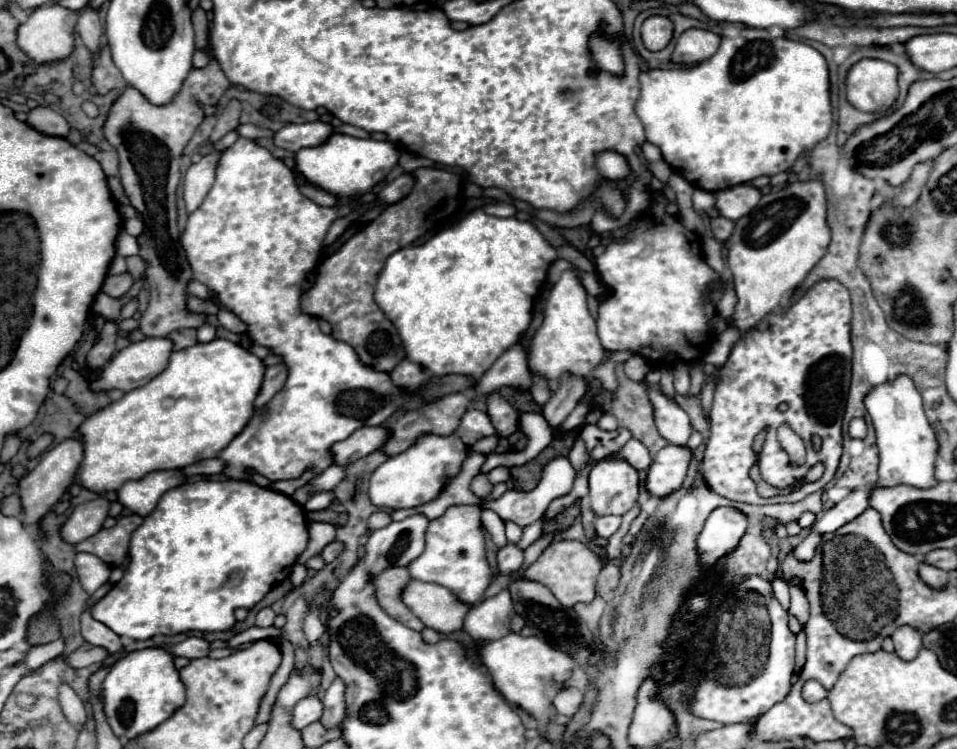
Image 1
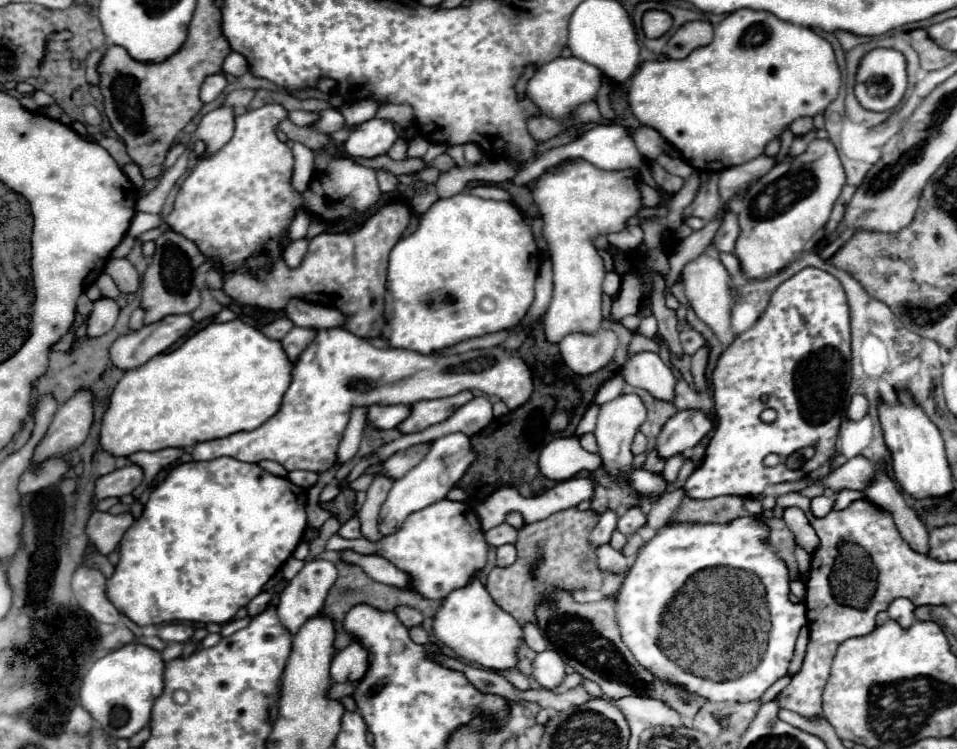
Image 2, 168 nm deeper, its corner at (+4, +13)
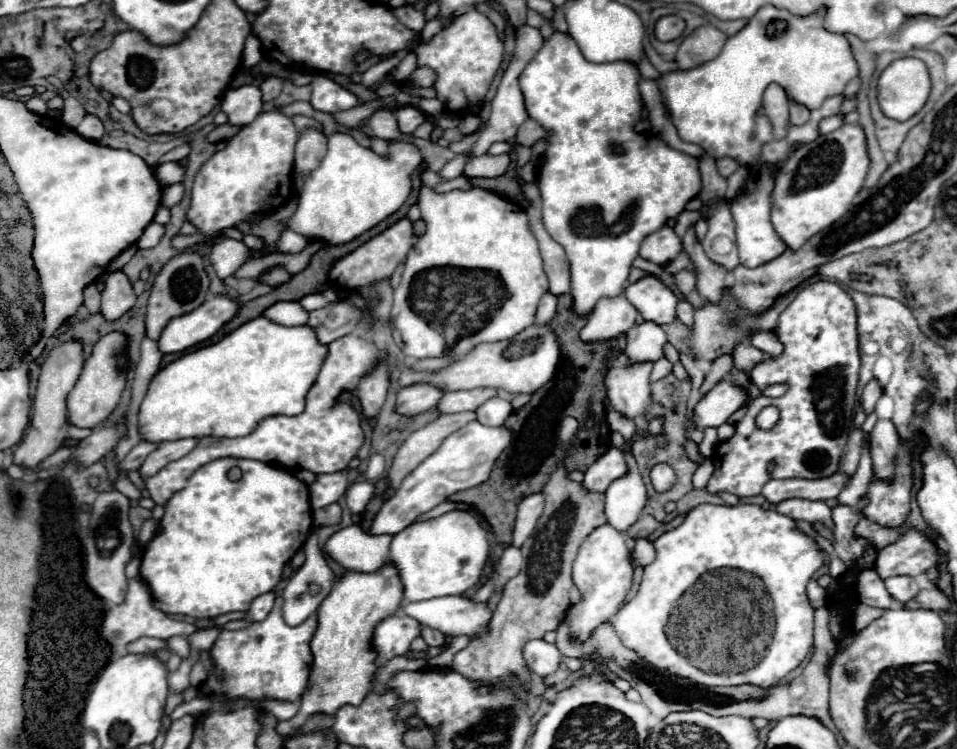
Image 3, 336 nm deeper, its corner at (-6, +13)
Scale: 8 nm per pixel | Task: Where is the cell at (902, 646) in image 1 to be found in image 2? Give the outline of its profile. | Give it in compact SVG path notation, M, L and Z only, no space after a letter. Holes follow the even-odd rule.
M897 598L891 602L889 610L887 610L889 618L895 620L901 628L911 628L911 624L915 624L915 606L911 604L911 600L907 598Z

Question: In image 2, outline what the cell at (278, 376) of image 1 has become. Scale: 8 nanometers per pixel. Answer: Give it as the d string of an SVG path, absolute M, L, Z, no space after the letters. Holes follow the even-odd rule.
M293 328L283 340L281 346L289 358L289 362L295 362L297 356L307 348L307 344L315 338L315 330L313 328Z

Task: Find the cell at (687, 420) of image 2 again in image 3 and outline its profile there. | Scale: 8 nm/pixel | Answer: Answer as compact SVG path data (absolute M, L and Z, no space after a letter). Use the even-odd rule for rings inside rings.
M721 380L709 394L701 398L701 402L695 406L695 414L691 418L695 428L707 428L707 426L721 426L727 422L727 418L745 404L747 390L737 386L733 380Z

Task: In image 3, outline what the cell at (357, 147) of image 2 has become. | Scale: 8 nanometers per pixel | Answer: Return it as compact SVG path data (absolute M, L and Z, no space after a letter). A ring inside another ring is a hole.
M405 106L405 108L399 108L395 114L397 114L399 128L401 128L403 134L413 134L415 128L417 128L419 124L423 124L425 118L427 118L425 112L423 112L421 108L417 108L417 106Z

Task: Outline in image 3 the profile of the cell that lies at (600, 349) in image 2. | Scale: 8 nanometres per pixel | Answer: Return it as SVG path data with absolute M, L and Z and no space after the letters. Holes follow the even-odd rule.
M623 292L615 298L603 296L595 304L595 310L589 314L587 326L581 330L581 340L597 342L615 338L621 332L627 332L635 324L637 316L637 308L625 298Z

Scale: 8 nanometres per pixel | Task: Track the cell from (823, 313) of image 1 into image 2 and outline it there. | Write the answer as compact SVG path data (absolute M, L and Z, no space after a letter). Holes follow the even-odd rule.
M805 268L801 272L797 272L793 278L789 278L787 282L783 282L771 296L771 302L767 306L767 310L761 314L761 318L745 332L737 334L735 340L729 344L729 348L721 354L721 358L717 360L717 366L711 374L711 382L713 382L713 400L715 400L715 418L717 418L717 426L715 426L715 434L707 444L705 450L705 458L703 464L687 478L685 482L685 492L689 498L713 498L713 496L721 496L721 494L733 494L733 496L759 496L763 494L769 486L781 484L781 482L795 482L801 480L805 476L809 476L813 470L821 468L825 462L829 462L835 456L835 442L837 442L837 432L839 432L839 424L841 424L841 416L845 414L845 396L847 396L847 386L851 382L851 372L847 372L851 368L851 328L850 328L850 312L847 306L847 298L845 298L845 290L841 286L841 282L821 270L821 268ZM773 408L777 412L777 420L767 424L761 420L761 412ZM767 454L779 454L781 462L775 468L767 468L763 466L763 458Z

